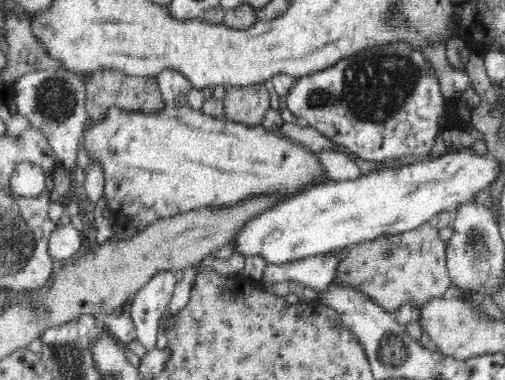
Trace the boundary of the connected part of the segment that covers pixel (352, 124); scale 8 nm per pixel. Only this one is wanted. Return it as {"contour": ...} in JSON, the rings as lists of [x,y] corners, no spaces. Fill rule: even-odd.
{"contour":[[[393,41],[393,43],[389,43],[389,45],[379,45],[379,47],[365,49],[365,51],[357,53],[357,55],[351,55],[351,57],[341,59],[339,63],[335,63],[335,65],[323,69],[323,71],[313,72],[311,75],[305,75],[295,79],[292,88],[286,93],[286,107],[291,111],[293,116],[295,115],[296,117],[307,119],[308,123],[315,128],[315,130],[319,130],[325,138],[329,138],[329,140],[335,142],[335,144],[348,147],[359,157],[369,161],[387,161],[401,157],[402,155],[420,156],[429,154],[439,130],[442,130],[449,124],[455,124],[461,130],[472,127],[470,122],[461,120],[460,117],[456,117],[455,102],[453,102],[453,100],[445,100],[441,94],[441,90],[439,90],[439,86],[439,80],[437,80],[437,77],[434,74],[433,67],[427,59],[423,57],[421,50],[414,49],[411,44],[408,44],[405,41]]]}

